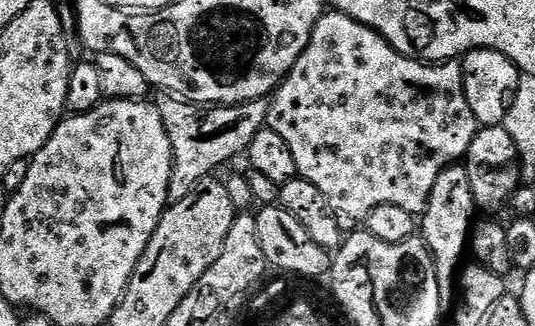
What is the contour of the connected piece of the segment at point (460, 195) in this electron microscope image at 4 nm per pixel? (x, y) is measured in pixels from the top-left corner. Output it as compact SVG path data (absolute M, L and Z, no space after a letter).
M467 165L448 166L438 176L438 180L434 180L434 192L430 192L430 200L418 222L419 233L428 245L432 262L436 265L436 275L441 291L448 292L451 286L453 289L454 283L459 279L466 265L466 259L470 254L472 227L477 218L478 211L474 192L470 189Z

